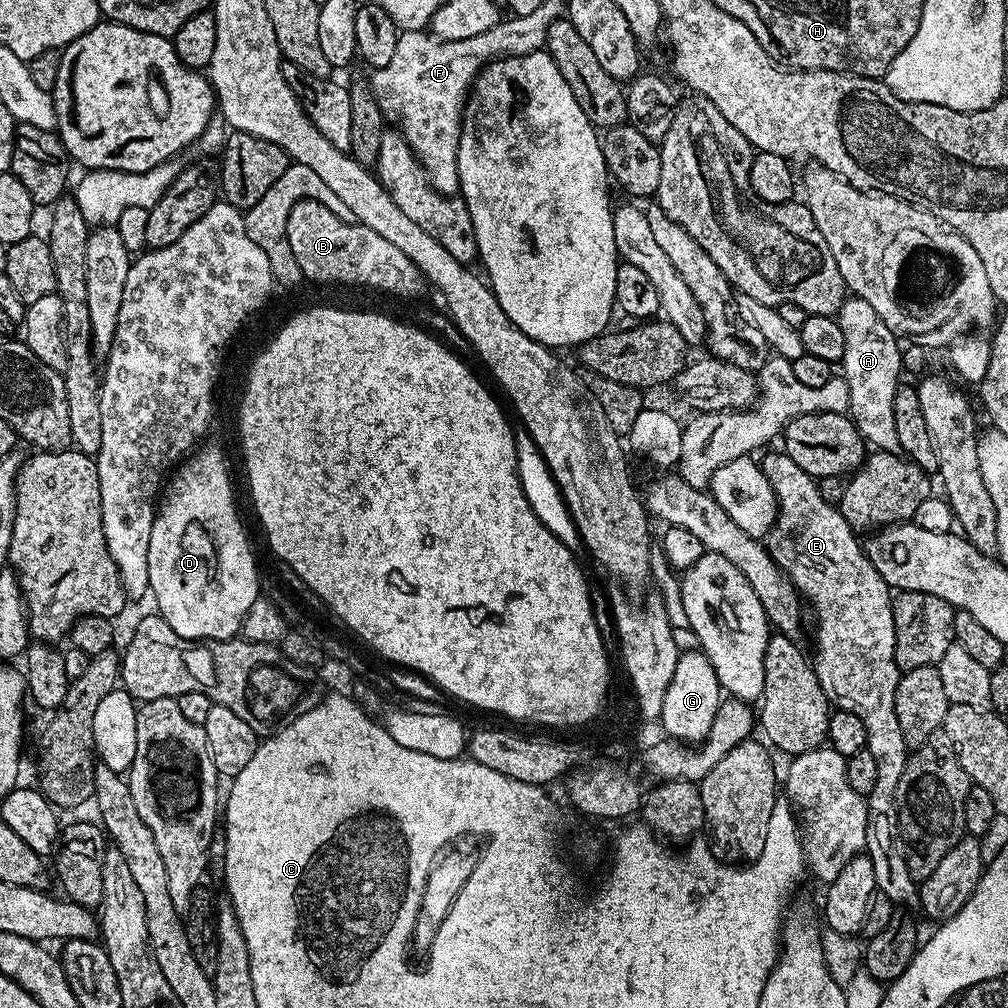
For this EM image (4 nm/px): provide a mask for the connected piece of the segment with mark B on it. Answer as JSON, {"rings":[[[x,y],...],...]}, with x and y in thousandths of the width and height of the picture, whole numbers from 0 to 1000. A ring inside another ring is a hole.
{"rings":[[[297,198],[286,213],[284,232],[288,248],[292,248],[292,256],[305,277],[307,274],[317,282],[358,282],[389,294],[417,294],[423,287],[421,274],[399,248],[362,222],[340,222],[335,212],[323,208],[319,200]]]}

